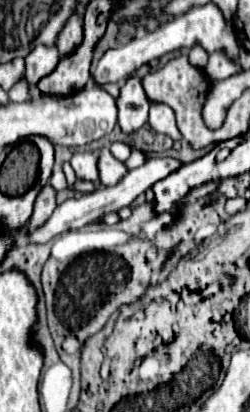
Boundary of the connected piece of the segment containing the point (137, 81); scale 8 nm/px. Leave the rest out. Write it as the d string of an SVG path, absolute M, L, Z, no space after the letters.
M149 64L141 66L133 78L129 78L123 88L121 88L121 96L117 100L117 108L119 108L119 126L125 134L133 134L137 132L145 122L147 122L147 112L149 112L149 100L143 92L141 86L141 76L145 76L149 72Z

